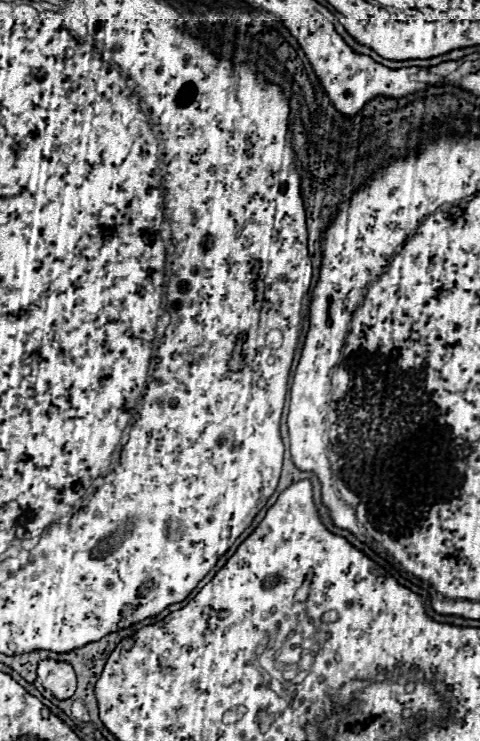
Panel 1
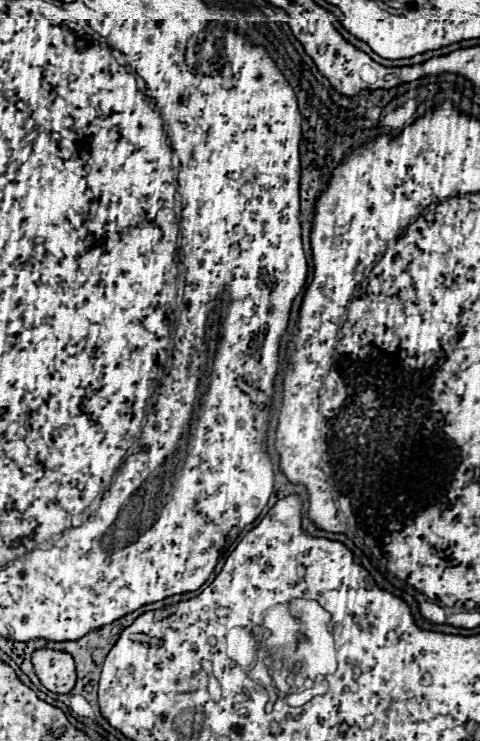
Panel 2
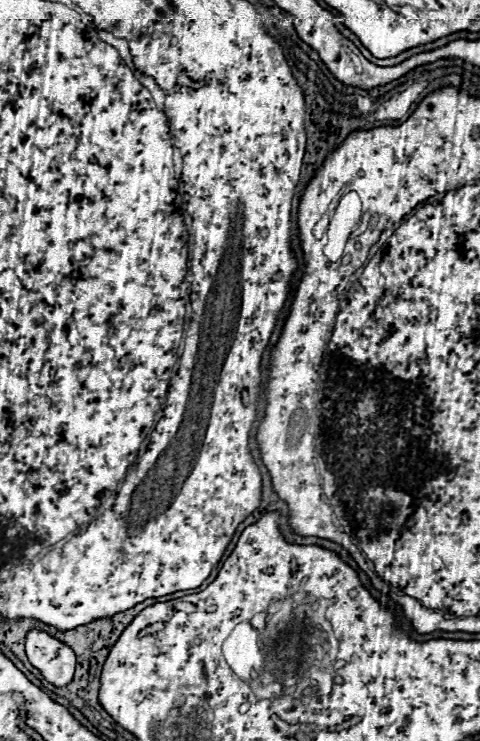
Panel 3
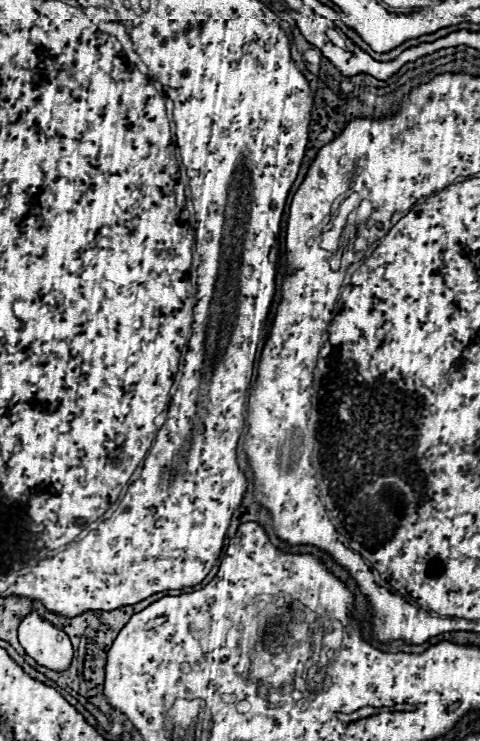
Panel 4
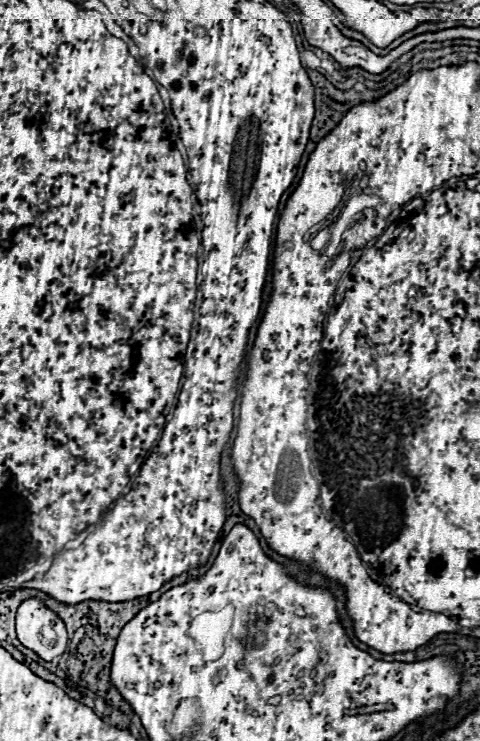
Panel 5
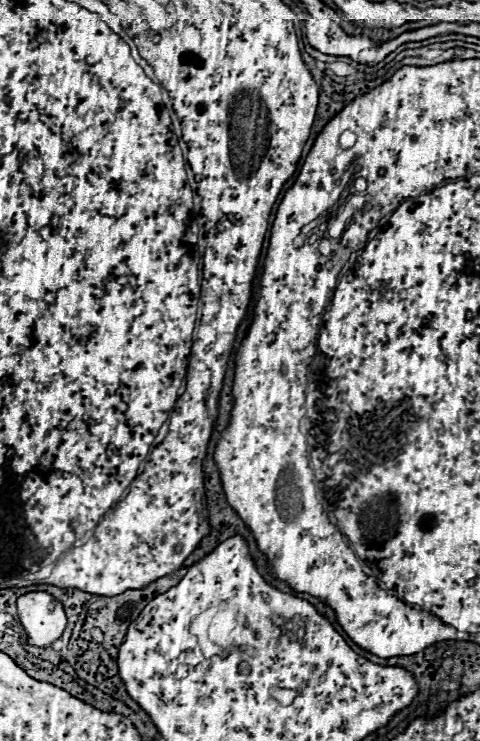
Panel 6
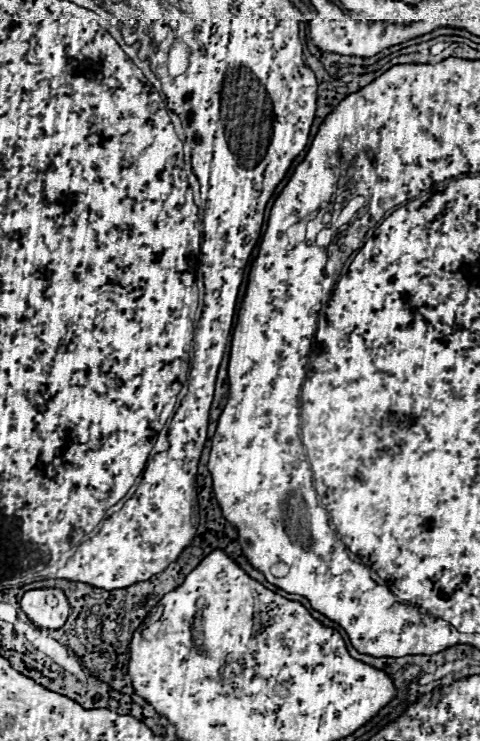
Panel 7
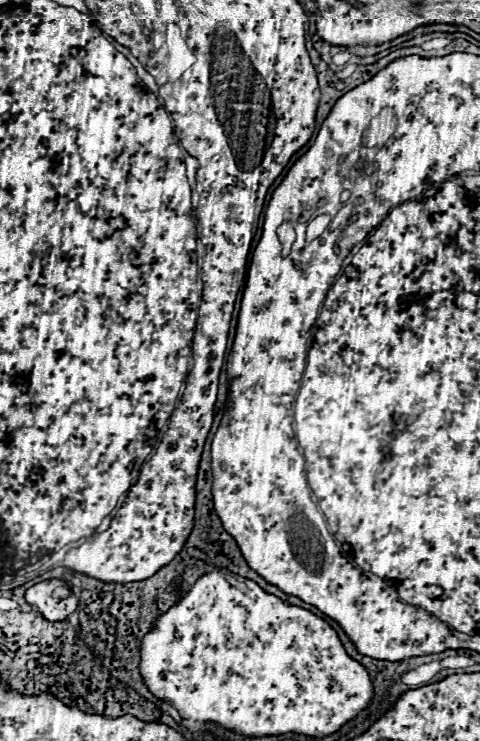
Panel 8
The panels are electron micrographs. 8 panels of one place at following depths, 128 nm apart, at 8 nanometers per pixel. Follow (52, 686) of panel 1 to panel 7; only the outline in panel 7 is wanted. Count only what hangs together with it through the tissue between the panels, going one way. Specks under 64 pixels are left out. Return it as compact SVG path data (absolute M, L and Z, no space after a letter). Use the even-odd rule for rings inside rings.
M40 588L40 590L28 590L22 600L20 600L22 610L26 616L38 626L38 628L48 628L48 630L58 630L64 626L70 606L62 590L56 588ZM48 596L54 596L58 600L56 606L50 606L46 600Z

